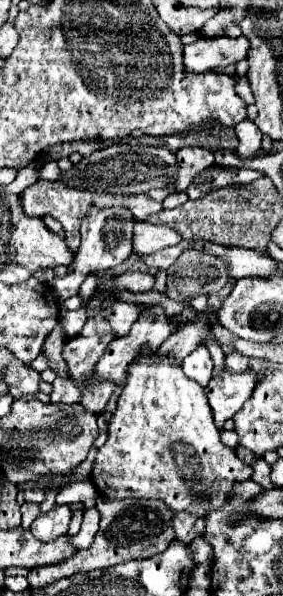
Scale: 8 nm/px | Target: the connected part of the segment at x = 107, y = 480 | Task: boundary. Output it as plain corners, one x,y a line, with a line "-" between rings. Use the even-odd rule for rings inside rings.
144,351
128,371
128,381
118,399
118,409
108,423
108,441
98,449
90,477
102,497
154,497
164,501
172,513
186,511
204,519
210,511
218,511
218,507
222,507
234,483
252,479
252,467
238,459
236,453
220,441
220,429
212,421
206,389
190,381
182,373
182,367
172,365
168,359
156,359
154,353

